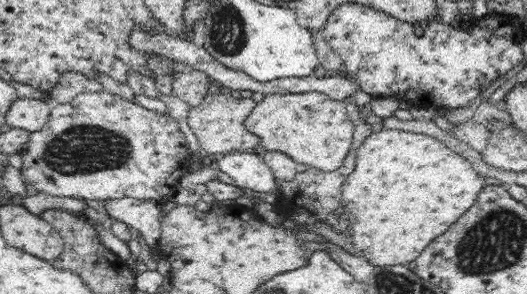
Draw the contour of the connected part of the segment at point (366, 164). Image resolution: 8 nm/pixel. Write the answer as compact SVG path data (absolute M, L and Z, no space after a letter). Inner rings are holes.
M385 128L373 132L362 145L357 151L357 169L343 185L343 203L353 229L353 245L377 267L405 266L415 261L433 239L443 235L449 225L475 205L479 193L487 187L483 175L475 171L463 155L455 153L435 137Z

